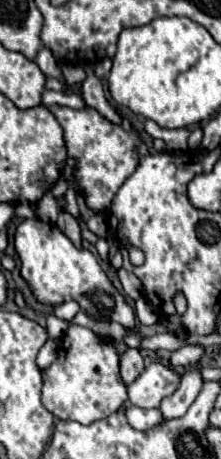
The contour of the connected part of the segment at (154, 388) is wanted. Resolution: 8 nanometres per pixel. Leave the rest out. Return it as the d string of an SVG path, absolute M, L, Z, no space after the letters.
M151 363L131 385L127 385L127 395L131 405L141 409L159 407L161 399L171 395L181 383L181 373L163 363Z

